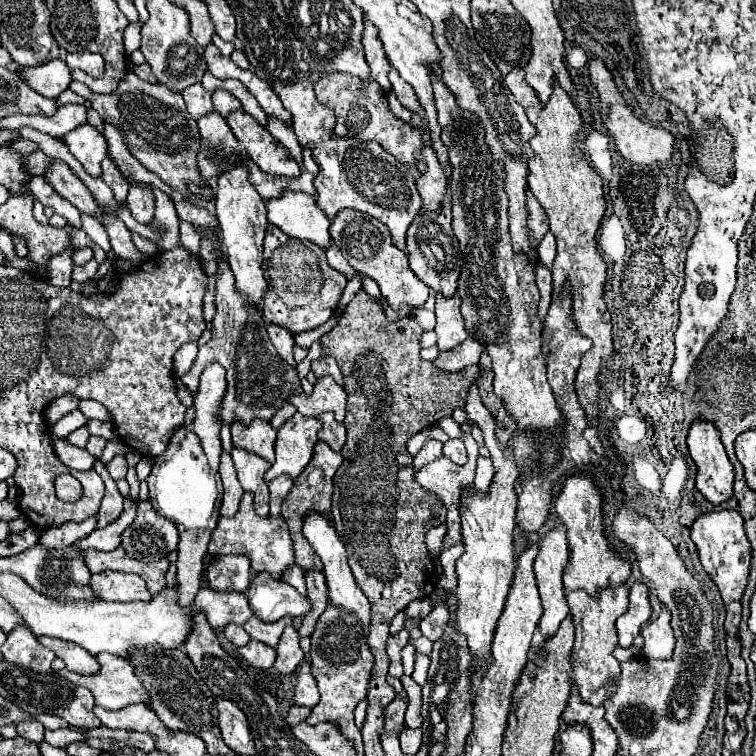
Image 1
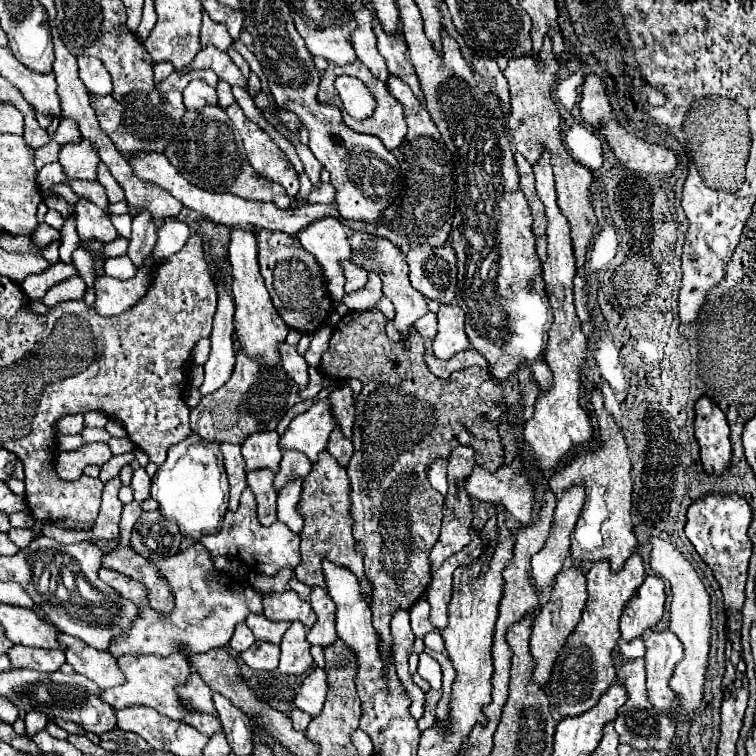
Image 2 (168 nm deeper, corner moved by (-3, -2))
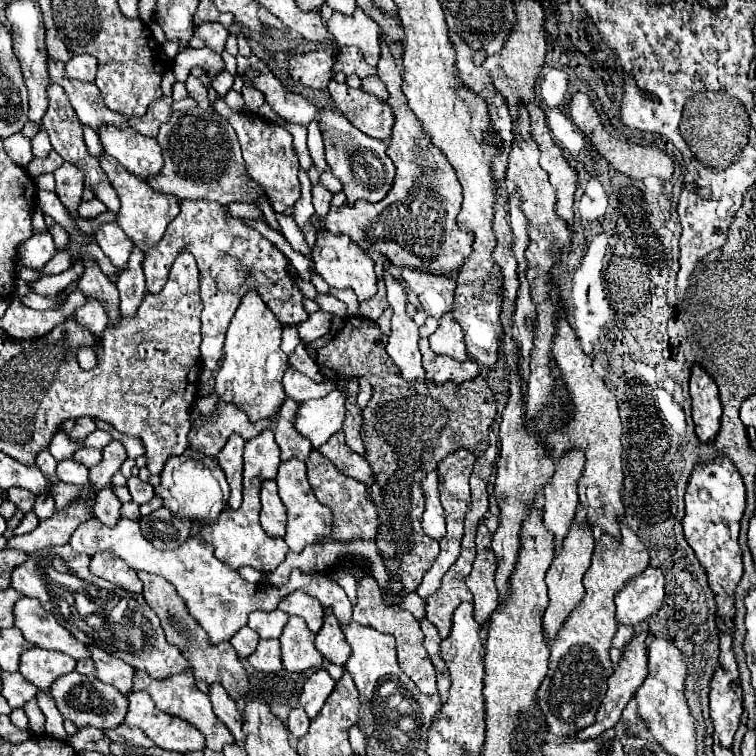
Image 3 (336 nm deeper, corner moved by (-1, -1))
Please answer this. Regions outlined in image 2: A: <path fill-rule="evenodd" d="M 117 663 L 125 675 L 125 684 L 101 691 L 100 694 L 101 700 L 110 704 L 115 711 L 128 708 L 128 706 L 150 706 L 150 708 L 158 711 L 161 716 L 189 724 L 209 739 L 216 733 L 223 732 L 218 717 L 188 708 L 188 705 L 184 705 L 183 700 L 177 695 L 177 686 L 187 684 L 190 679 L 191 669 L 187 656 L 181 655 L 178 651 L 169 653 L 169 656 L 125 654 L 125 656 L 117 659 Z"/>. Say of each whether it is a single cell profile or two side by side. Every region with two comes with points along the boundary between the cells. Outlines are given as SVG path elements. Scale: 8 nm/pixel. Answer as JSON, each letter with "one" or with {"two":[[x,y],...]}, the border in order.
{"A":"one"}

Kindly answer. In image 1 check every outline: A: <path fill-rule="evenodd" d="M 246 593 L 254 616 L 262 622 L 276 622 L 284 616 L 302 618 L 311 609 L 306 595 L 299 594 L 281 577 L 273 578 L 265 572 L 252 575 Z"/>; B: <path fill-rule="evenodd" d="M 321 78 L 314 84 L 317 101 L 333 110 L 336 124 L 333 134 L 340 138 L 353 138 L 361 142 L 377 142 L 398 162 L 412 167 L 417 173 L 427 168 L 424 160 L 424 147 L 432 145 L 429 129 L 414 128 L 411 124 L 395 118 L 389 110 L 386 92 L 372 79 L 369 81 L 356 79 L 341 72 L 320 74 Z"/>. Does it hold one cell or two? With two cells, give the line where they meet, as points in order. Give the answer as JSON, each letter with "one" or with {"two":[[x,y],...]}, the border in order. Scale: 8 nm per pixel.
{"A":"one","B":"one"}

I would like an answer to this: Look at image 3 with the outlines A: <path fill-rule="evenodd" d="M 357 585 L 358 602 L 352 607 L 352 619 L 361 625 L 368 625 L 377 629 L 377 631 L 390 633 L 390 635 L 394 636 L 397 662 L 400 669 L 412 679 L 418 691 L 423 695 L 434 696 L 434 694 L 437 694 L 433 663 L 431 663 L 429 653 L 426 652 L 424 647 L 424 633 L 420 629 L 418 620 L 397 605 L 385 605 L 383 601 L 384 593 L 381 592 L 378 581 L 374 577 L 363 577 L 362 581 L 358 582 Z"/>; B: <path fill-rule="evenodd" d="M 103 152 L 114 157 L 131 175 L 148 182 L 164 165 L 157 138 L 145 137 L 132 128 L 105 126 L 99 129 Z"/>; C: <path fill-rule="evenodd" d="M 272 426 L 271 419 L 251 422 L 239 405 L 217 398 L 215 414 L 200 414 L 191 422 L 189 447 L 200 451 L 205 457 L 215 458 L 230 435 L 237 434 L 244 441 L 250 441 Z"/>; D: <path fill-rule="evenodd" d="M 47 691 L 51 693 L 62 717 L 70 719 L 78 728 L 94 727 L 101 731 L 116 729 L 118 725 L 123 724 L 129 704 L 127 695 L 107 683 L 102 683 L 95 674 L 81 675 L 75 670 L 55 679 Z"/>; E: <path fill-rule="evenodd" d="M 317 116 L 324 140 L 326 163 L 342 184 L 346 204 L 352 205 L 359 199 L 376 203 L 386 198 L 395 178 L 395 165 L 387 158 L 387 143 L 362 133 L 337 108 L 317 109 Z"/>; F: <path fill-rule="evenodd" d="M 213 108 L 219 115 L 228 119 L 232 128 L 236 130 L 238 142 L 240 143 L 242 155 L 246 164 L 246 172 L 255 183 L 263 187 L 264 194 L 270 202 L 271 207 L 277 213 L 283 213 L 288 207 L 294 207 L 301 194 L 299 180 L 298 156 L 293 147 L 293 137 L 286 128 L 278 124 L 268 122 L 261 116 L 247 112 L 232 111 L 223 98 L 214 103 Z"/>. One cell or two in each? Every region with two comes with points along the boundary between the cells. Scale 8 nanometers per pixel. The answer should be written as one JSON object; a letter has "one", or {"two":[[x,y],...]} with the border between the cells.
{"A":"one","B":"one","C":"one","D":"one","E":"one","F":"one"}

